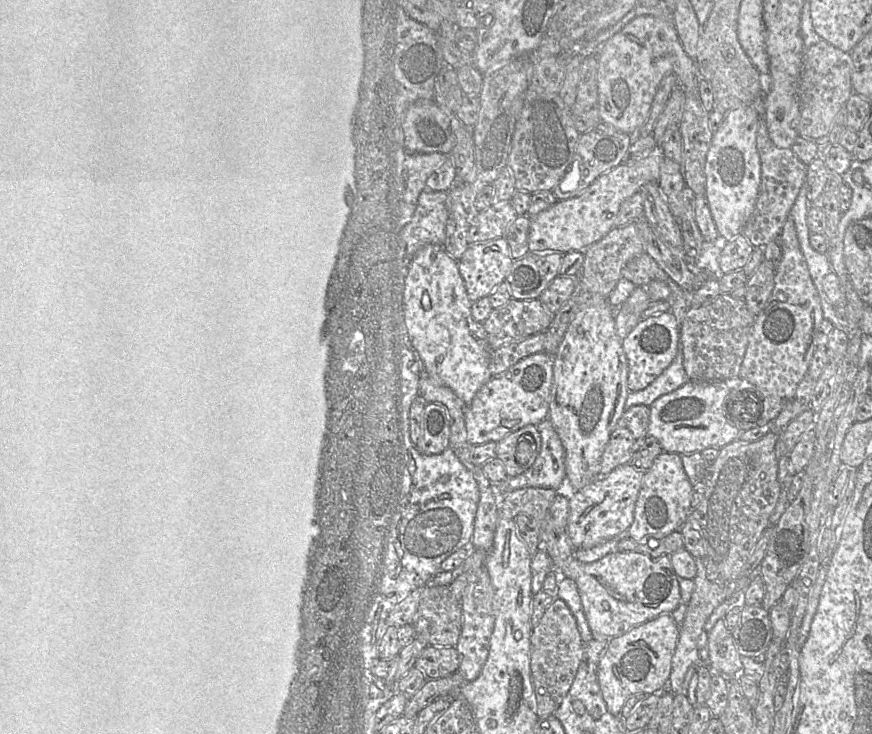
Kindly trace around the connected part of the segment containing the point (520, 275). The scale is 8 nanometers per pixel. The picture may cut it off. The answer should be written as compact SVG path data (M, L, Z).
M528 252L521 259L513 261L505 280L510 285L511 297L516 300L539 299L542 292L558 276L562 256Z

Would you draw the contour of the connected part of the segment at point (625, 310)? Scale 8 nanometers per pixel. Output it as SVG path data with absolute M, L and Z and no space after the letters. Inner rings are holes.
M636 287L628 300L615 314L616 332L624 339L642 319L642 313L651 302L646 287Z

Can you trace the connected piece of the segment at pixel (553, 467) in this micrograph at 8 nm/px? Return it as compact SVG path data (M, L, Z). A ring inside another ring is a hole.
M547 417L536 428L541 446L534 463L523 473L494 483L502 493L529 487L557 490L566 478L565 450L552 422Z

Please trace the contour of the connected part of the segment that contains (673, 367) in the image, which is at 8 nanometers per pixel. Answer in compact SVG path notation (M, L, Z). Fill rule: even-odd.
M681 343L677 356L673 362L645 389L630 391L626 399L626 408L634 405L650 407L659 397L671 393L689 382L683 365L683 353Z

